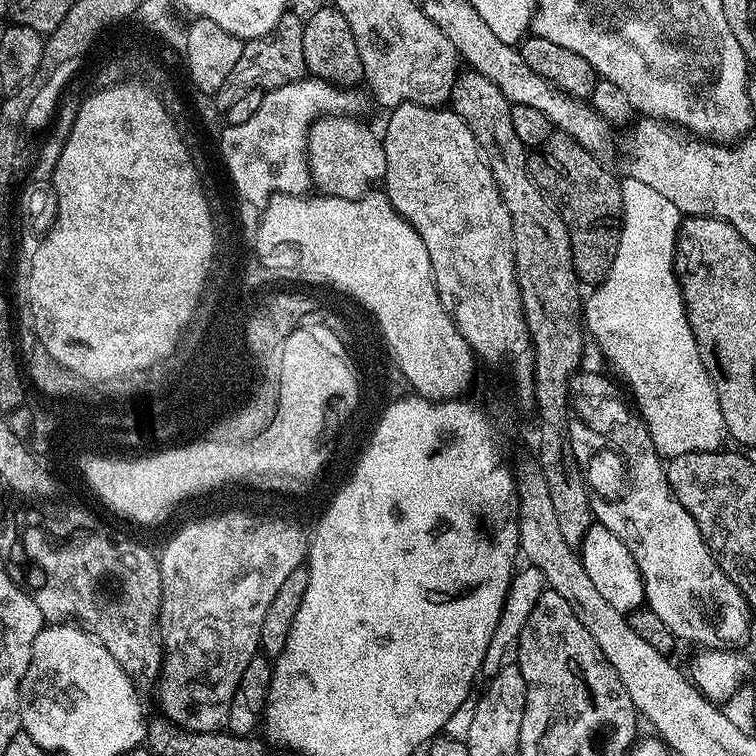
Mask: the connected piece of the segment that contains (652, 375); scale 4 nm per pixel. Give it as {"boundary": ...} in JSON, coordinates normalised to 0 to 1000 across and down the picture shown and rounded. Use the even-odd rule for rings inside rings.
{"boundary":[[[832,237],[824,245],[825,255],[825,288],[823,292],[823,321],[820,333],[815,339],[815,345],[810,353],[810,360],[798,376],[787,382],[788,393],[784,394],[783,402],[780,397],[780,413],[784,413],[783,423],[780,418],[780,434],[788,438],[791,448],[799,454],[799,466],[804,470],[804,476],[812,485],[820,491],[831,513],[836,517],[837,524],[844,529],[844,545],[851,552],[851,557],[856,562],[856,575],[862,577],[862,582],[868,586],[868,593],[873,598],[880,598],[880,604],[905,603],[909,598],[944,598],[954,591],[952,587],[964,575],[963,560],[958,556],[958,544],[952,536],[952,521],[947,515],[947,505],[943,493],[939,491],[938,483],[934,480],[933,472],[926,463],[926,454],[921,450],[921,442],[915,438],[915,425],[910,421],[910,410],[907,398],[902,385],[901,372],[897,369],[897,313],[902,307],[902,282],[897,278],[897,272],[892,272],[892,267],[885,267],[882,262],[876,262],[876,257],[870,257],[870,251],[860,251],[860,246],[854,246],[849,241]]]}

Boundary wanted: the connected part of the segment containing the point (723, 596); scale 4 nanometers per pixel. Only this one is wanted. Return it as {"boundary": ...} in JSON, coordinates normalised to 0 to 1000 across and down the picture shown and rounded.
{"boundary":[[[816,575],[804,577],[799,590],[799,683],[791,689],[802,701],[817,706],[823,717],[836,729],[844,754],[852,766],[852,791],[856,803],[862,806],[881,828],[886,828],[896,848],[911,847],[926,852],[931,860],[968,860],[972,852],[984,852],[995,836],[997,811],[989,804],[987,791],[976,775],[952,751],[952,745],[942,734],[923,701],[918,685],[902,669],[884,636],[882,623],[847,619],[851,606],[841,601],[843,594],[819,582]]]}

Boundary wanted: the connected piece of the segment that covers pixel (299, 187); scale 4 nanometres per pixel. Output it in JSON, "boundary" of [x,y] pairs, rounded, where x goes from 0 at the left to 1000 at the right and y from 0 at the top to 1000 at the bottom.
{"boundary":[[[403,103],[376,116],[358,118],[344,143],[328,161],[298,168],[288,189],[298,194],[298,206],[307,229],[317,243],[323,263],[349,271],[361,259],[402,259],[414,247],[407,220],[407,176],[413,164],[426,153],[448,151],[475,155],[481,143],[481,127],[476,119],[447,116],[429,106]]]}

